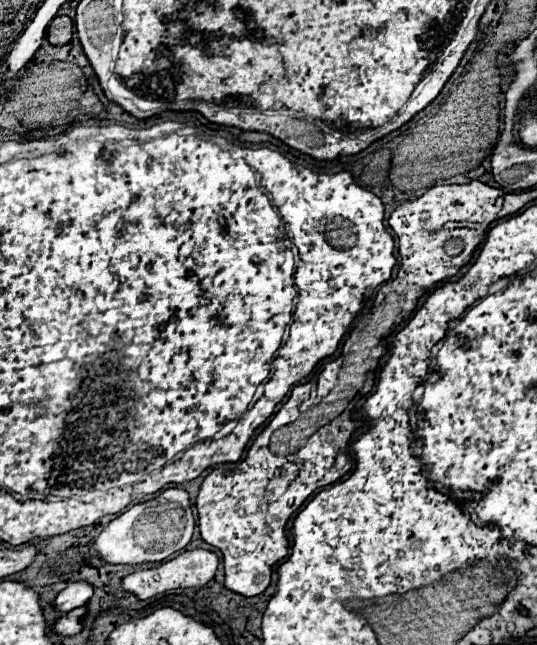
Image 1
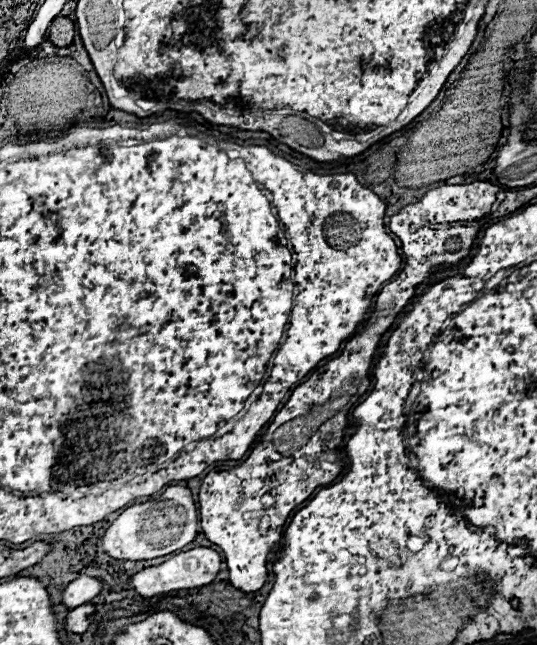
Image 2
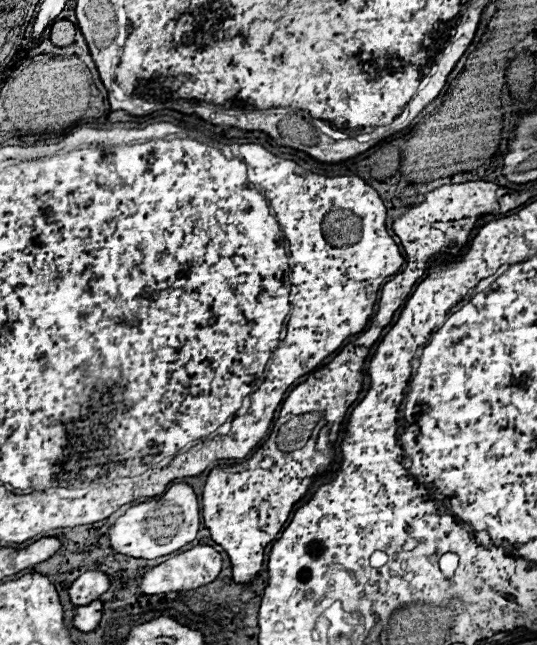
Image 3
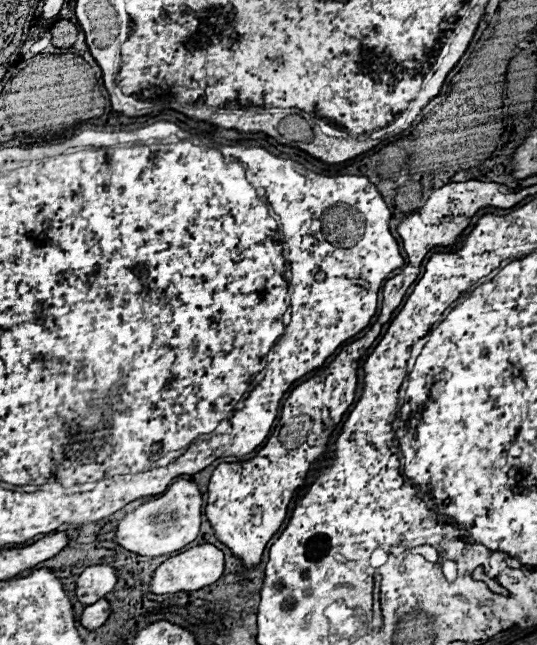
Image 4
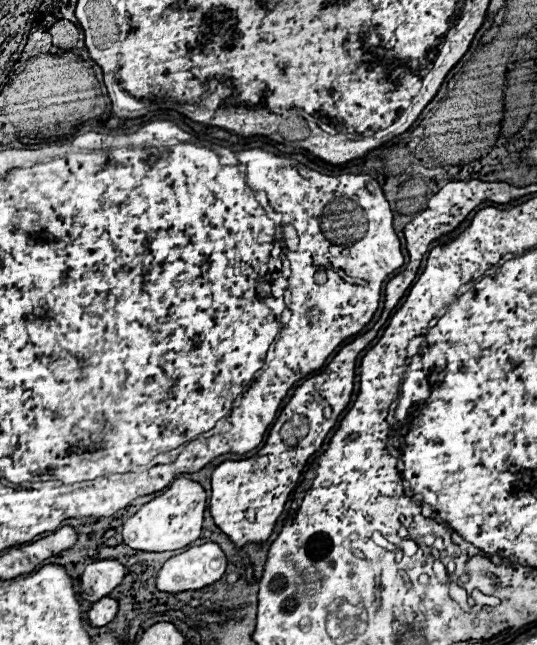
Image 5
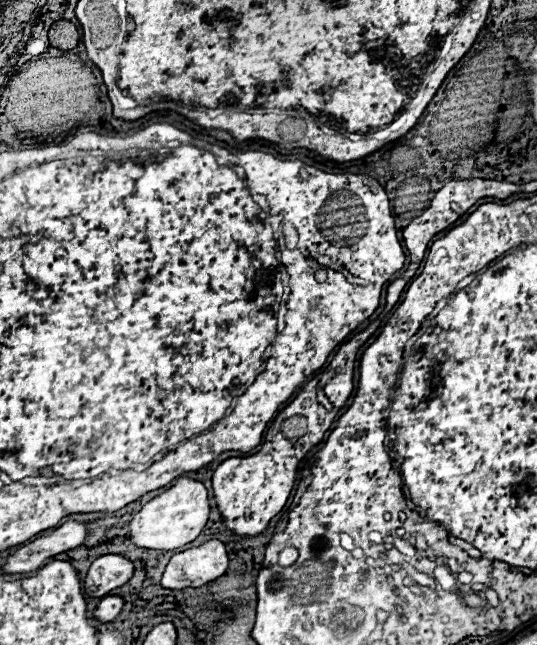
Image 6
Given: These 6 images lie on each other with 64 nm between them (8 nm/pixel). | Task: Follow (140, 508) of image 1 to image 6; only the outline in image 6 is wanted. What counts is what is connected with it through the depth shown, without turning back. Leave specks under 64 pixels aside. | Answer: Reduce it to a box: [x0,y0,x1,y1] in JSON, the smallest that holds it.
[128,478,210,550]

